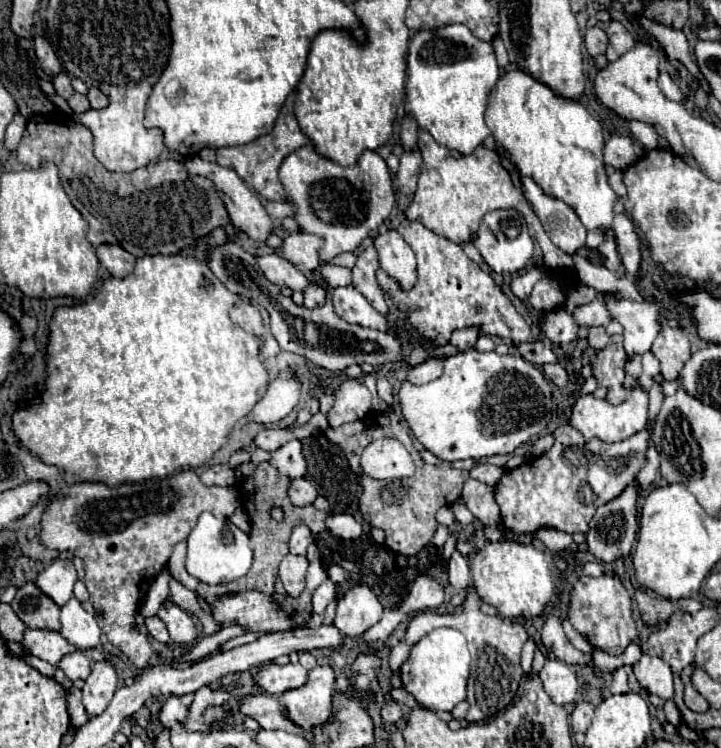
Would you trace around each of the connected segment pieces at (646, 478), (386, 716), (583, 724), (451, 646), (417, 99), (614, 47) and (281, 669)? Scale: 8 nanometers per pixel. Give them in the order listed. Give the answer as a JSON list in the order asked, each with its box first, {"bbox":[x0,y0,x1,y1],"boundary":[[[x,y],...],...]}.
[{"bbox":[637,438,659,488],"boundary":[[[649,438],[649,450],[645,452],[645,466],[641,468],[641,472],[639,472],[639,476],[637,476],[637,484],[641,486],[641,488],[647,488],[653,480],[655,480],[655,474],[657,474],[657,470],[659,470],[659,454],[657,454],[657,450],[655,450],[655,446],[653,446],[653,442],[651,442],[651,438]]]},{"bbox":[381,702,401,724],"boundary":[[[385,702],[383,704],[383,708],[381,708],[381,718],[383,718],[383,722],[389,722],[389,724],[397,724],[399,720],[401,720],[401,708],[399,708],[399,704],[397,702]]]},{"bbox":[571,702,593,732],"boundary":[[[579,702],[571,714],[573,732],[585,732],[591,720],[593,720],[593,706],[589,702]]]},{"bbox":[399,628,471,712],"boundary":[[[437,628],[423,636],[413,648],[409,658],[401,664],[399,674],[403,688],[415,698],[415,702],[431,712],[451,712],[461,700],[465,700],[465,688],[471,668],[471,656],[465,636],[453,628]]]},{"bbox":[405,24,499,154],"boundary":[[[463,24],[421,30],[413,36],[407,56],[405,110],[439,144],[461,154],[471,154],[491,130],[485,124],[489,94],[499,80],[493,46],[471,34]]]},{"bbox":[607,20,635,60],"boundary":[[[613,20],[607,26],[607,36],[609,36],[609,48],[607,48],[607,60],[617,60],[621,54],[629,52],[635,46],[633,34],[617,20]]]},{"bbox":[255,664,309,696],"boundary":[[[269,664],[255,674],[255,680],[265,692],[281,696],[285,690],[303,686],[307,682],[307,674],[309,672],[301,664],[287,664],[287,666]]]}]

